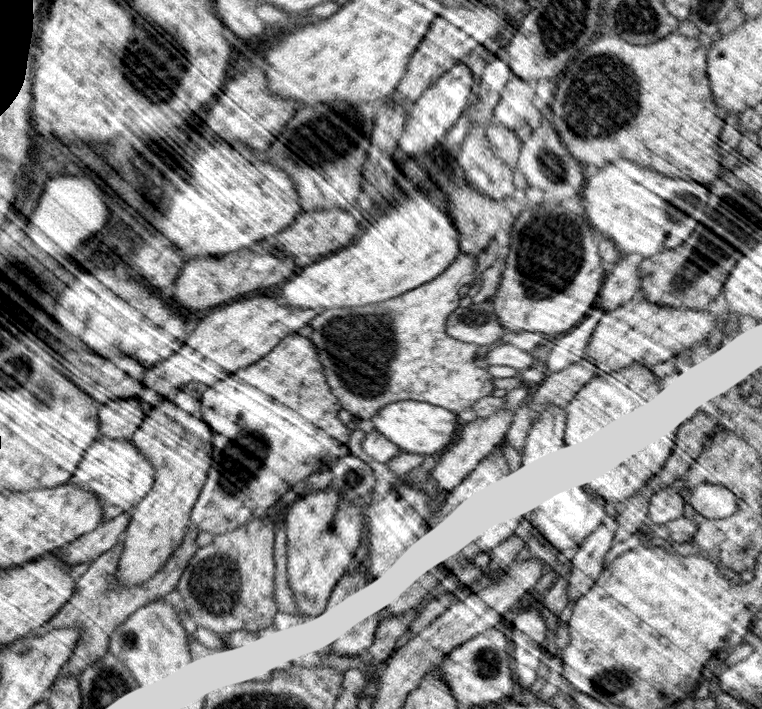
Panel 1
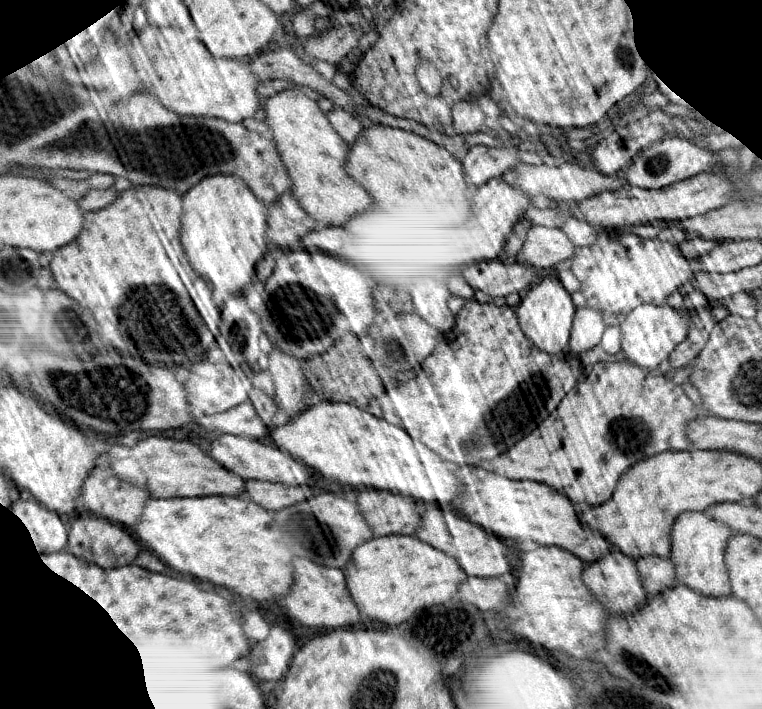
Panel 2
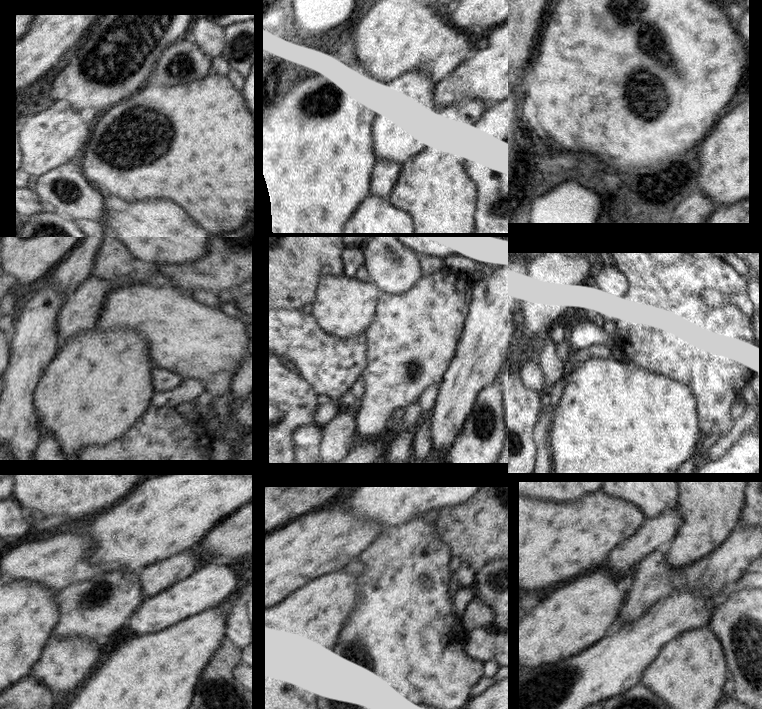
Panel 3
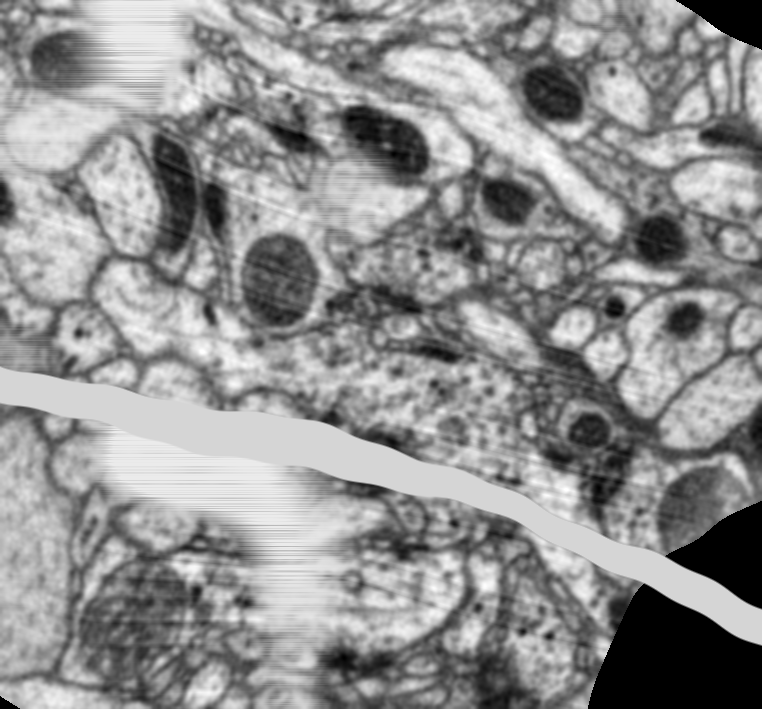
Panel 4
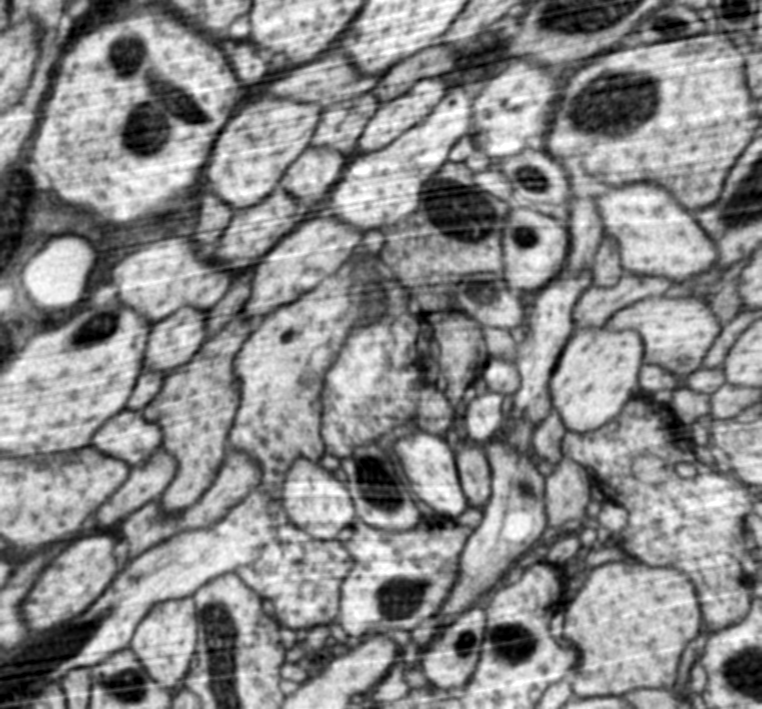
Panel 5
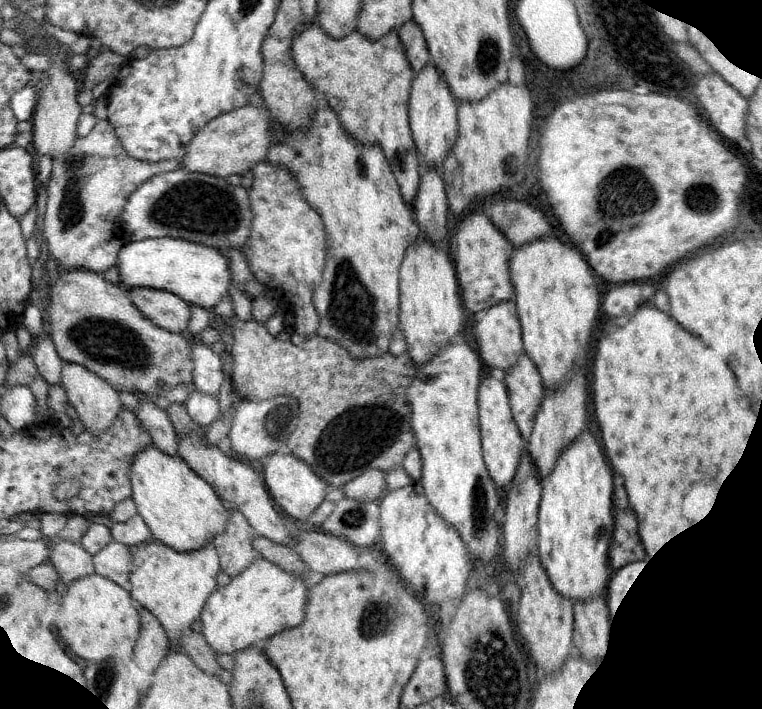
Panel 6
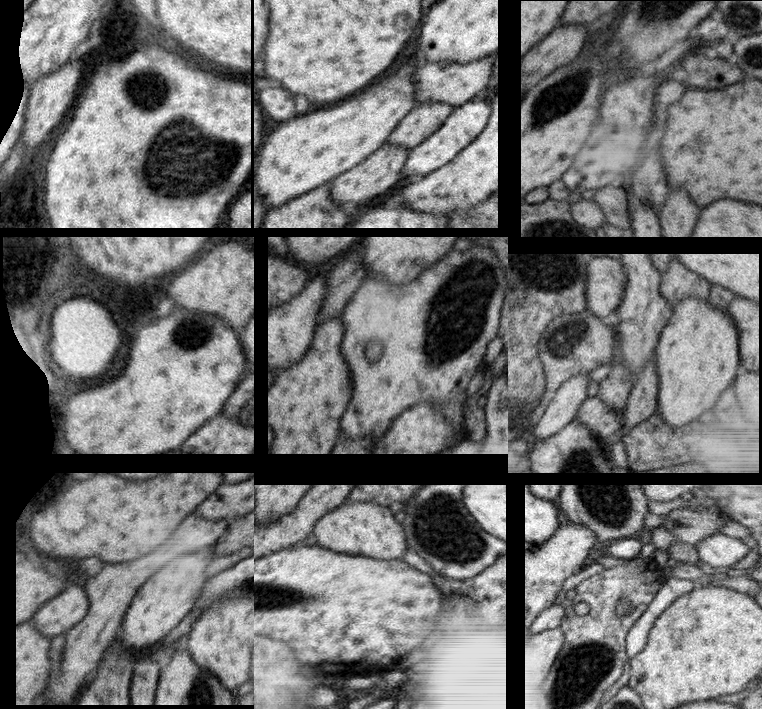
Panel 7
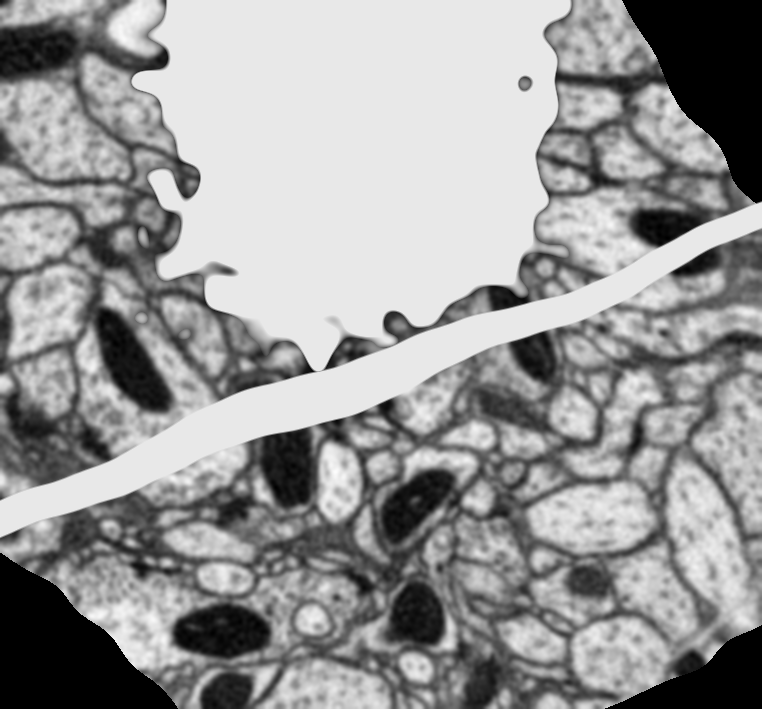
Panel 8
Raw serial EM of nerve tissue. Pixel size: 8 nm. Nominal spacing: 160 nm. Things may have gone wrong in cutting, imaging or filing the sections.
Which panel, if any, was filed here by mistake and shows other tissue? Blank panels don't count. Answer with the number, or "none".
4

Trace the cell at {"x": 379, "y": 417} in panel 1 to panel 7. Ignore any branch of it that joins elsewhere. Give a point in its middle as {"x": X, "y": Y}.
{"x": 533, "y": 520}

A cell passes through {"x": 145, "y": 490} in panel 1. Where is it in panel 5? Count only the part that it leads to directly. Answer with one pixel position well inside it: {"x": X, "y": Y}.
{"x": 128, "y": 436}

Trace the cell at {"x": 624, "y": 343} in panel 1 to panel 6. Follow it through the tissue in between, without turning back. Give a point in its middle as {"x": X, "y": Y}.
{"x": 168, "y": 584}

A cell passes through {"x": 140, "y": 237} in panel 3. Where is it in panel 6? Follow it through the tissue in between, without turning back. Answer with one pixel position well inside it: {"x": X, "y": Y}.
{"x": 266, "y": 597}

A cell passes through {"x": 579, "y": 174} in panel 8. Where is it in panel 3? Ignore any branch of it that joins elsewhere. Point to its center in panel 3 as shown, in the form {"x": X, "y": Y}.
{"x": 209, "y": 587}

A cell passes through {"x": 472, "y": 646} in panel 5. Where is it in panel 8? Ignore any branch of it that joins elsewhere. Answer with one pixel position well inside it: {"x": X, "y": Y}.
{"x": 226, "y": 579}

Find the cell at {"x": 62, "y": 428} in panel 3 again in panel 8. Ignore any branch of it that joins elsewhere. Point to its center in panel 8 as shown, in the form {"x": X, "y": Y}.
{"x": 586, "y": 519}

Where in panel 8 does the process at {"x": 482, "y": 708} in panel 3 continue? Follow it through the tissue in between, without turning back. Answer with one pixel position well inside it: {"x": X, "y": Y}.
{"x": 480, "y": 437}

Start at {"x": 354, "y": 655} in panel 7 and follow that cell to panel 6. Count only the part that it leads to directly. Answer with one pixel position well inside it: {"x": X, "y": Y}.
{"x": 161, "y": 101}

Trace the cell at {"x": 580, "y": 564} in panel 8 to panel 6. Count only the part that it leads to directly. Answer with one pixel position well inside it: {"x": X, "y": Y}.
{"x": 112, "y": 564}

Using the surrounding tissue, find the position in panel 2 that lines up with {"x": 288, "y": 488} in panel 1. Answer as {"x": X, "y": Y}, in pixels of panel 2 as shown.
{"x": 649, "y": 373}

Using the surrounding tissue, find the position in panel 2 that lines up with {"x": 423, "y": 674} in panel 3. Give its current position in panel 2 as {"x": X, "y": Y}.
{"x": 498, "y": 348}

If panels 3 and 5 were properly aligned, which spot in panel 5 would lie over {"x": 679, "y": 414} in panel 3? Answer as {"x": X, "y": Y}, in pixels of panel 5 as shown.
{"x": 687, "y": 595}

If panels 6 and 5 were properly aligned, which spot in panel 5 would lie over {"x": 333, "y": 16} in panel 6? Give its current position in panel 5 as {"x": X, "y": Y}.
{"x": 170, "y": 458}

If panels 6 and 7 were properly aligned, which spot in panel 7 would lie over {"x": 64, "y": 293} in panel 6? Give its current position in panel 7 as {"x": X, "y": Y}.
{"x": 594, "y": 550}

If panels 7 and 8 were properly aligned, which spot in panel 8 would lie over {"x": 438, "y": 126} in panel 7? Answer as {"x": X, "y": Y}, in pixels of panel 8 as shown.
{"x": 548, "y": 160}

